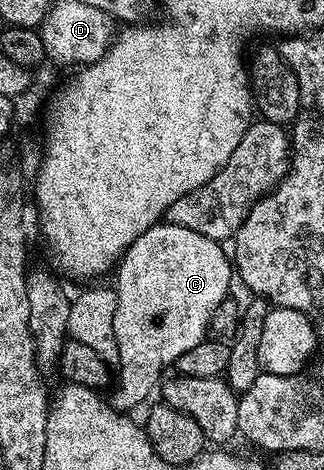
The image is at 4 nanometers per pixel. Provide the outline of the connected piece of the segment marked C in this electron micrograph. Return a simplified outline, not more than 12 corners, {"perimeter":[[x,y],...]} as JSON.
{"perimeter":[[162,221],[120,260],[120,413],[207,338],[234,281],[217,240]]}

